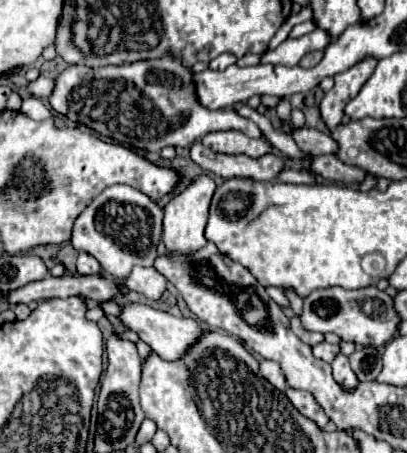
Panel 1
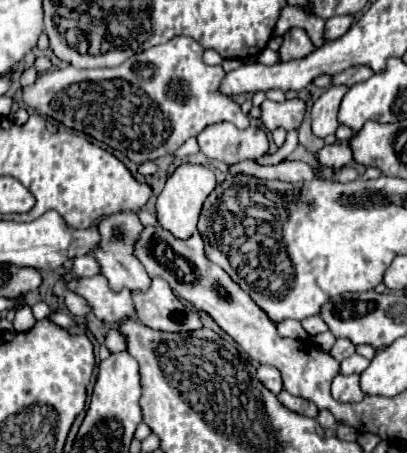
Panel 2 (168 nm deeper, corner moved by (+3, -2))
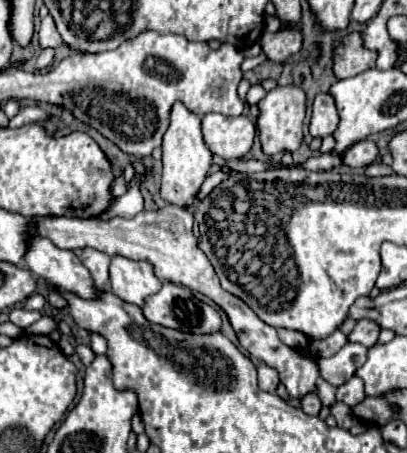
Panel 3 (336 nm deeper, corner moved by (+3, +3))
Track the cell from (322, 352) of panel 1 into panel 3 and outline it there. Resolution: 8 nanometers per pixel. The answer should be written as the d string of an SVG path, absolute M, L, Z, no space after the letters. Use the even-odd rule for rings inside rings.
M360 319L356 329L350 333L348 341L352 343L362 343L366 347L372 347L376 341L378 341L378 335L380 335L380 325L372 319Z

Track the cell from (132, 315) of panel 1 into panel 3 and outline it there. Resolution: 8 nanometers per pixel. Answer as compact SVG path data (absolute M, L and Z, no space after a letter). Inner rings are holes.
M38 233L28 237L24 265L34 275L48 279L60 289L74 291L84 299L90 299L100 291L74 251L58 249L48 237L42 237Z

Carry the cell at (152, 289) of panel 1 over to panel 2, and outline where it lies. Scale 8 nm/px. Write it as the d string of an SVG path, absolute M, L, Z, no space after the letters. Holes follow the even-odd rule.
M160 276L152 278L148 290L132 292L138 322L152 330L162 332L192 332L200 328L200 314L186 302L180 302L166 280Z

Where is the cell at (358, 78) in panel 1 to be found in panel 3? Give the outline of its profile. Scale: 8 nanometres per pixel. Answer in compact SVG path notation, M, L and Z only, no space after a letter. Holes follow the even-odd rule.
M320 93L312 105L312 121L310 121L310 135L312 137L328 137L338 127L338 111L330 93Z

